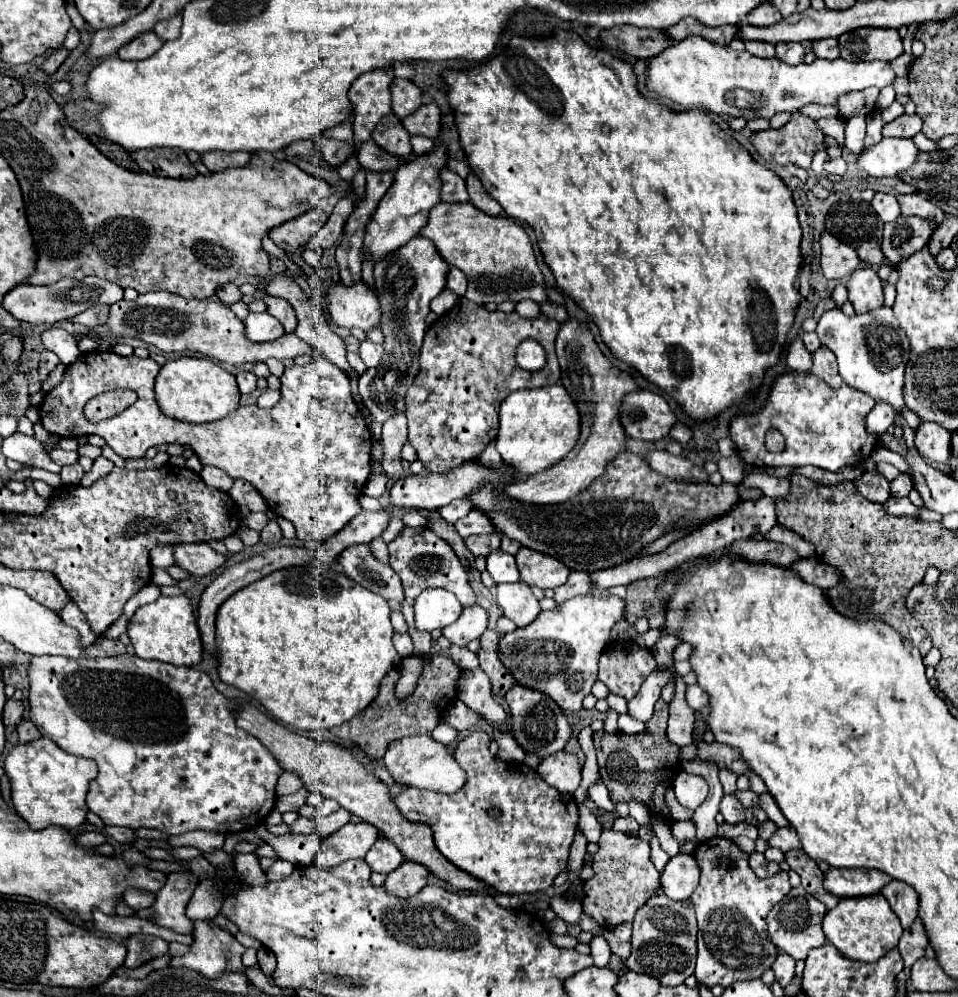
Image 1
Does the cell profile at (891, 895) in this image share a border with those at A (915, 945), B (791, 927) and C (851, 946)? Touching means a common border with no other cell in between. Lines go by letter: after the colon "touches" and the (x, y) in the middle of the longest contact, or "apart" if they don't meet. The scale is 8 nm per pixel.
A: touches (911, 924)
B: apart
C: touches (892, 910)

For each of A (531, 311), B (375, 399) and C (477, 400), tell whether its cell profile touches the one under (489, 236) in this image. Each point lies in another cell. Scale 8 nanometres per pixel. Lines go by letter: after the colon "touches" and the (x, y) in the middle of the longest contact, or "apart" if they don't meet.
A: touches (530, 300)
B: touches (436, 248)
C: touches (472, 301)

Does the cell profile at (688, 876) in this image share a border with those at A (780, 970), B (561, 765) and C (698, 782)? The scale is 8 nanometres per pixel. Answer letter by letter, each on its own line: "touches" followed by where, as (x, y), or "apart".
A: apart
B: apart
C: apart

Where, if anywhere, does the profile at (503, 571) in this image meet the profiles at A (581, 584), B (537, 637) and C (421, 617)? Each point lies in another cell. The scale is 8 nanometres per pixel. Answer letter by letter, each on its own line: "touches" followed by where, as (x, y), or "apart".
A: apart
B: apart
C: apart

